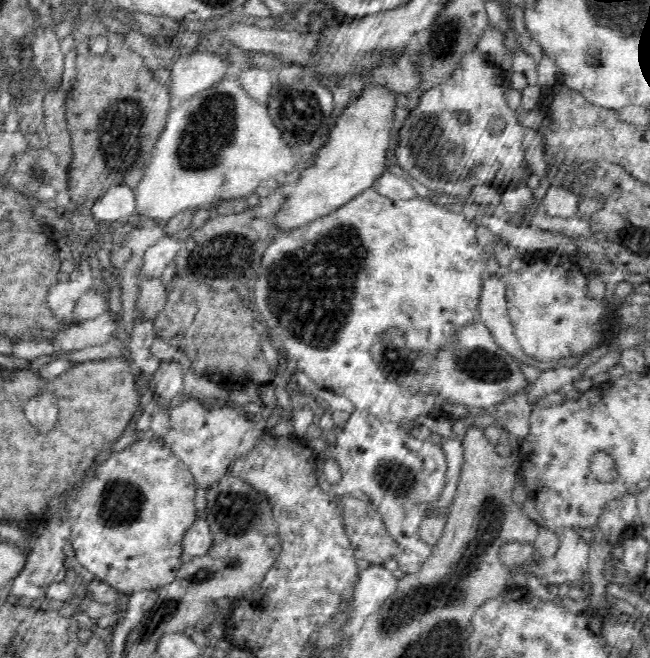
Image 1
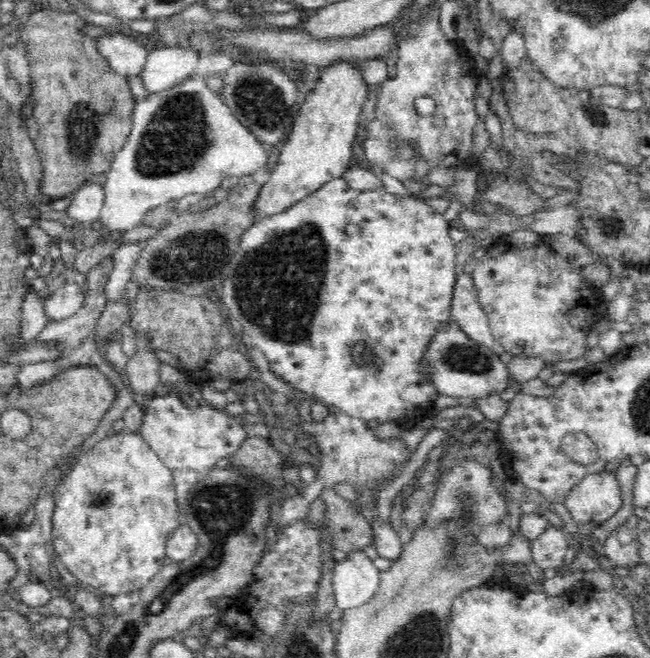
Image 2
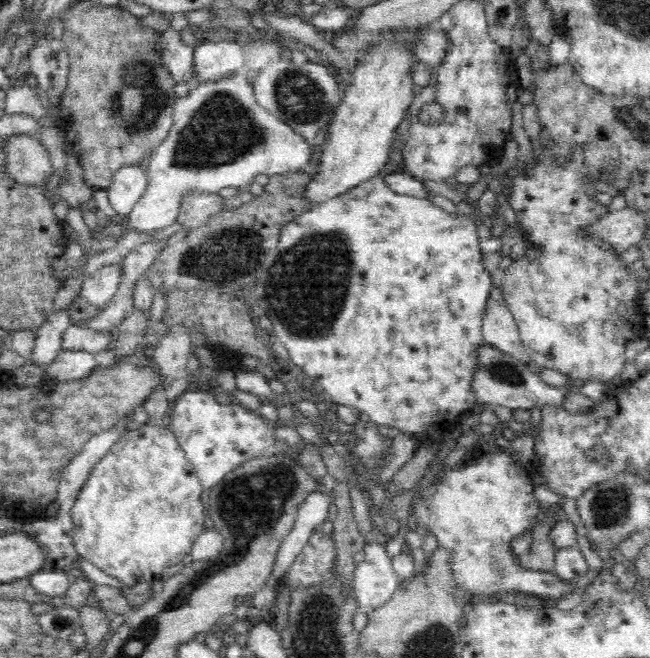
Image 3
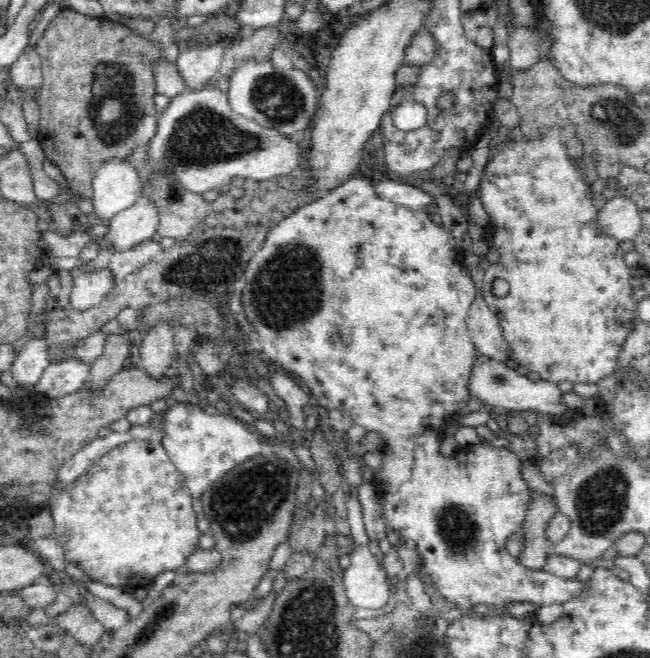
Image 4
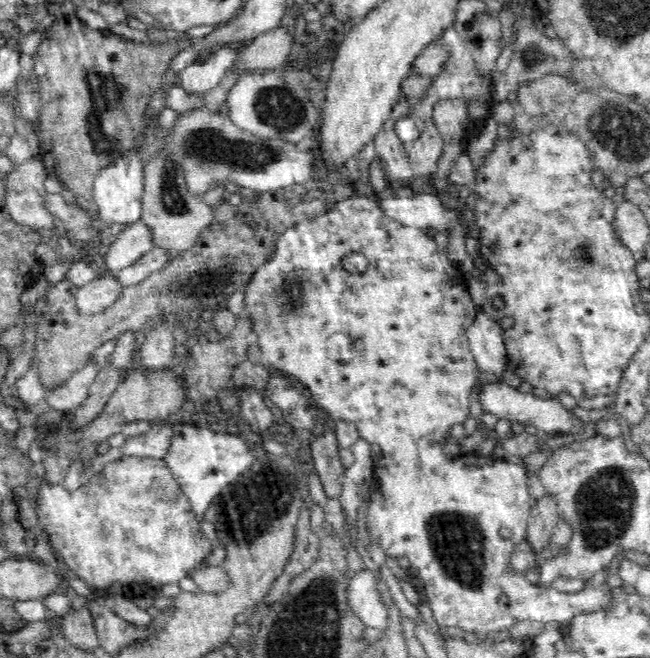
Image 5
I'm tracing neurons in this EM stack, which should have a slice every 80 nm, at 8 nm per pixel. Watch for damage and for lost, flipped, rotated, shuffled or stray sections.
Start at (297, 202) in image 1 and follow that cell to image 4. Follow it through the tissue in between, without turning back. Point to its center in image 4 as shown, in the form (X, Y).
(361, 84)

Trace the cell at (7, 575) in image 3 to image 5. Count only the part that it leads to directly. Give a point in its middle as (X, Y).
(22, 582)

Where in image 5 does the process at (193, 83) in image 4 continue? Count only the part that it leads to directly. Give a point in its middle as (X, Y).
(198, 79)

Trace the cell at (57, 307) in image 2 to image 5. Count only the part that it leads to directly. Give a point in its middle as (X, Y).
(94, 298)

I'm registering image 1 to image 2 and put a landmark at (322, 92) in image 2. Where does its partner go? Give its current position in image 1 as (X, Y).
(360, 96)

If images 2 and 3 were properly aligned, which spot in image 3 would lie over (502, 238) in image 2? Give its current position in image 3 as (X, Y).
(534, 249)

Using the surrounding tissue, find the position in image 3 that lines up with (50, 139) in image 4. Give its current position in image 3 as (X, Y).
(72, 126)

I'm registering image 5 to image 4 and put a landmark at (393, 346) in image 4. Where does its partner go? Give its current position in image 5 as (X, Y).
(392, 360)

